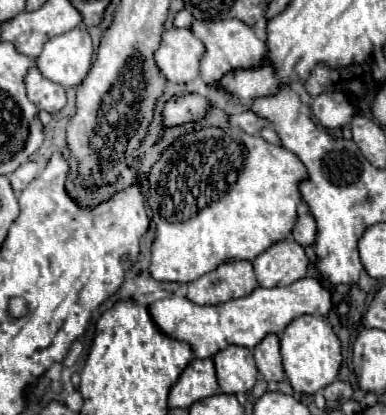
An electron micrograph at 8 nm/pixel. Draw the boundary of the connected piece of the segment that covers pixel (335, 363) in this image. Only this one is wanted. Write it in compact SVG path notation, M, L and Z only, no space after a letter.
M302 315L294 319L284 333L280 335L280 353L286 377L296 393L314 395L320 389L328 387L340 373L342 365L342 345L332 327L316 315Z

